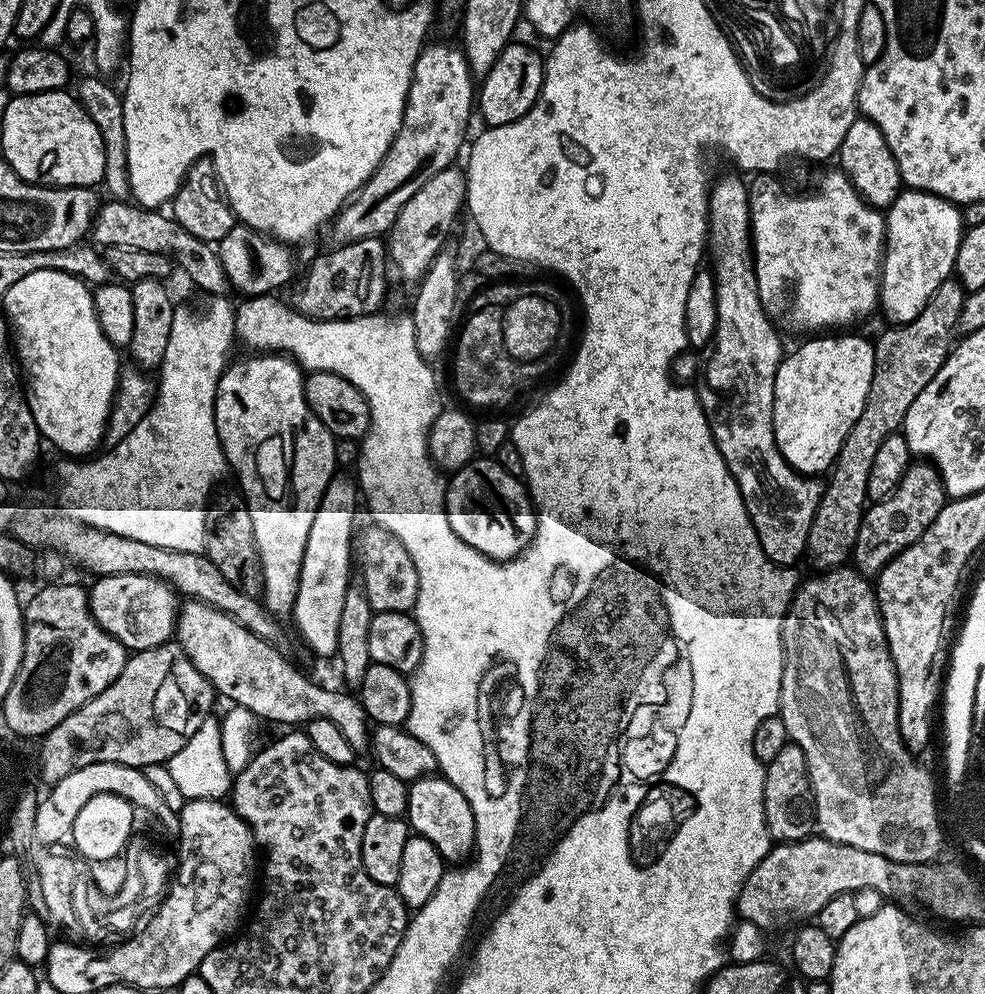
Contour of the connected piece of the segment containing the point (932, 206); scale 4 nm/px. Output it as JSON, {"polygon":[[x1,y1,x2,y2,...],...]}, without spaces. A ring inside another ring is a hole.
{"polygon":[[904,190,886,210,879,311,889,325,914,322,934,290,953,275,962,235,961,209,932,192]]}

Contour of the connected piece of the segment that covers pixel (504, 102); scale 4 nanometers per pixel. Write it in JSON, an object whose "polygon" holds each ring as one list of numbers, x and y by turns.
{"polygon":[[510,42,498,54,498,62,490,66,488,73,483,76,478,84,478,112,484,115,485,125,497,128,503,124,514,122,522,118,534,106,534,102,540,97,540,88,544,84,544,62,545,57,539,56,528,44,516,44]]}

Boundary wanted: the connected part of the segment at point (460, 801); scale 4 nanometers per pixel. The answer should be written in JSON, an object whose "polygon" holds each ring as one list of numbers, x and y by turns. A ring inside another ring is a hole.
{"polygon":[[443,775,423,776,409,783,406,819,415,835,434,842,434,850,438,850,449,865,459,865,473,855,476,846,474,810,470,810,470,802,462,790,445,780]]}

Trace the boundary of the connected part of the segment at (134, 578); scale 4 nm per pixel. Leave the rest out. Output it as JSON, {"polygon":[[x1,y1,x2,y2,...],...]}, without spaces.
{"polygon":[[114,574,91,581,87,589,88,605,92,617,122,646,132,652,150,650,159,644,169,643,176,631,178,593,165,580,146,574]]}

